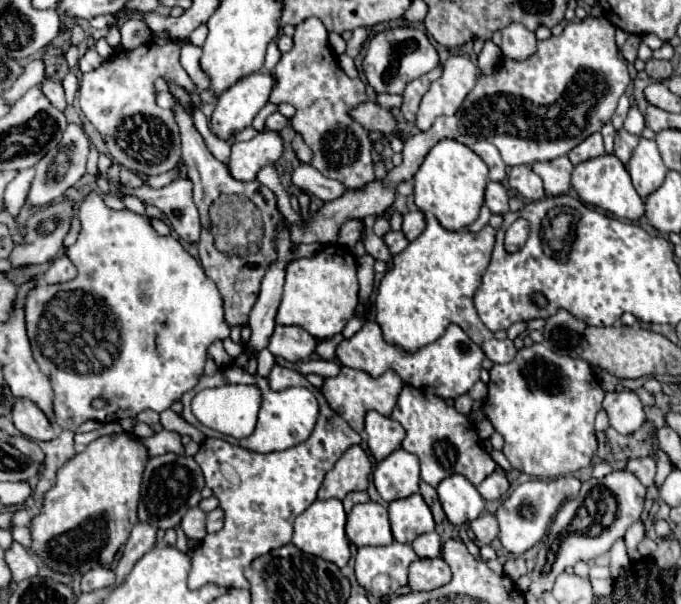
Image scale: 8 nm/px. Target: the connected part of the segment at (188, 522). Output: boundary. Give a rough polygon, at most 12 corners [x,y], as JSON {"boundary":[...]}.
{"boundary":[[199,506],[181,520],[187,538],[203,540],[207,514]]}

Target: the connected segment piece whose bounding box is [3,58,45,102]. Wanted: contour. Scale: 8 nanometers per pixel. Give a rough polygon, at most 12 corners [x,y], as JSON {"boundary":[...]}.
{"boundary":[[29,60],[23,76],[3,94],[17,102],[29,88],[39,86],[45,66]]}

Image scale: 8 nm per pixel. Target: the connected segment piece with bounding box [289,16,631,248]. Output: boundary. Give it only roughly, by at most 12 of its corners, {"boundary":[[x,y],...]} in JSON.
{"boundary":[[607,18],[481,76],[455,116],[405,140],[403,164],[325,202],[293,248],[383,214],[443,138],[507,166],[565,156],[629,86]]}

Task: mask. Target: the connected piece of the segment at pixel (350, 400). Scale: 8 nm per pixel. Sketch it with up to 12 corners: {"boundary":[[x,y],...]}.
{"boundary":[[341,366],[321,392],[361,434],[369,410],[391,416],[403,380]]}

